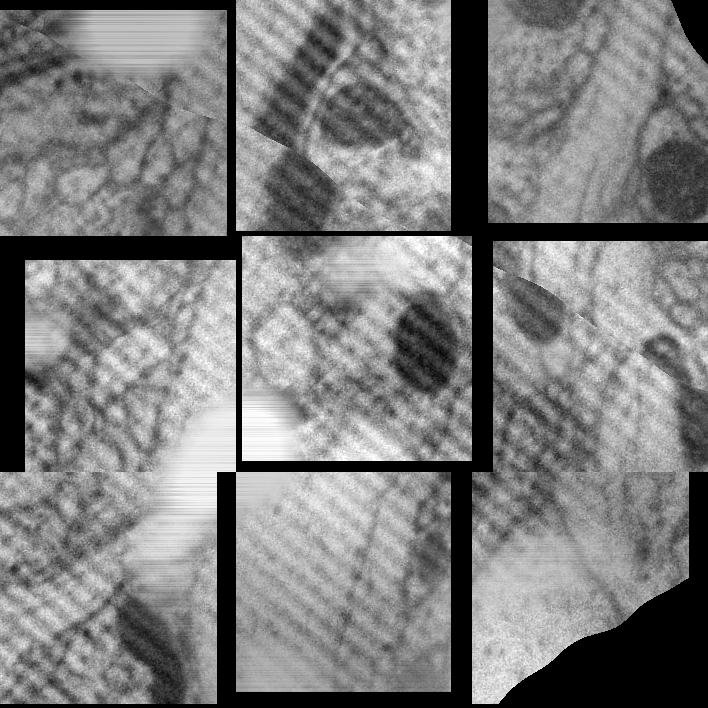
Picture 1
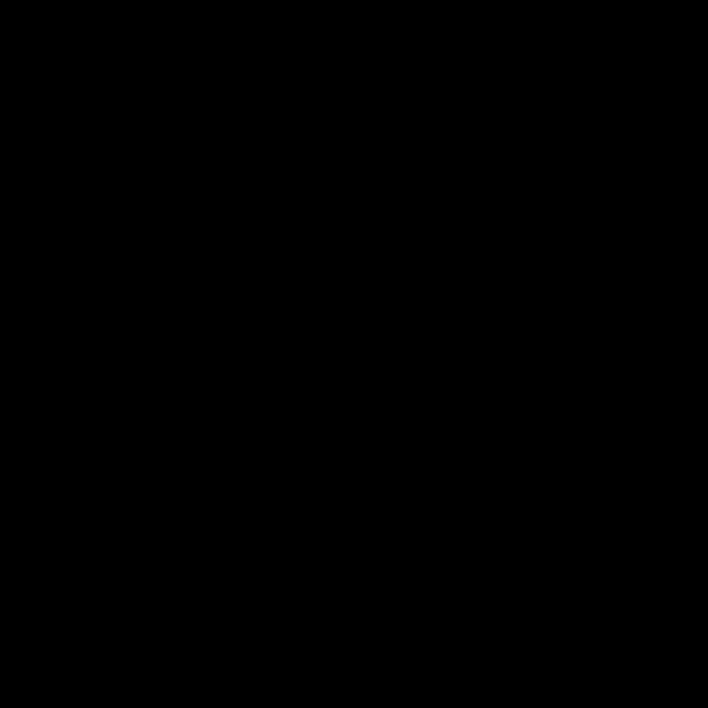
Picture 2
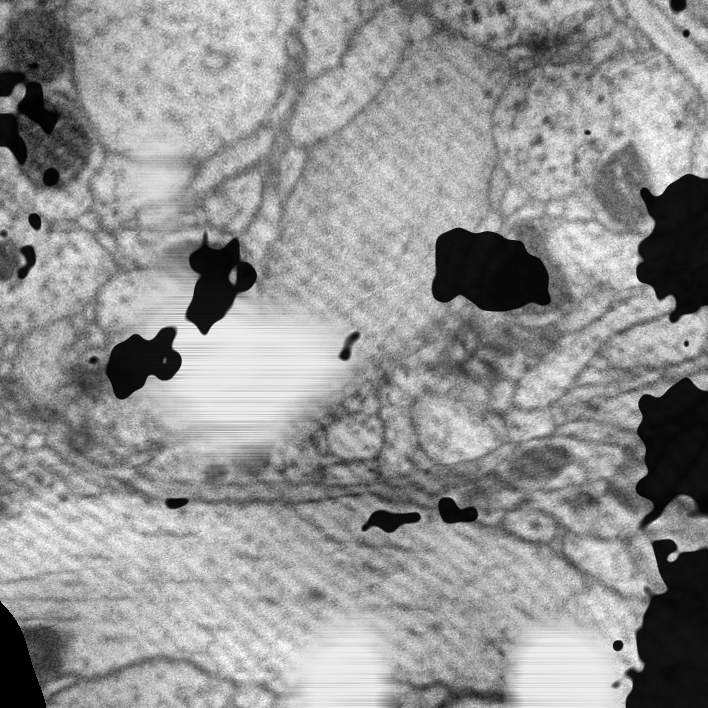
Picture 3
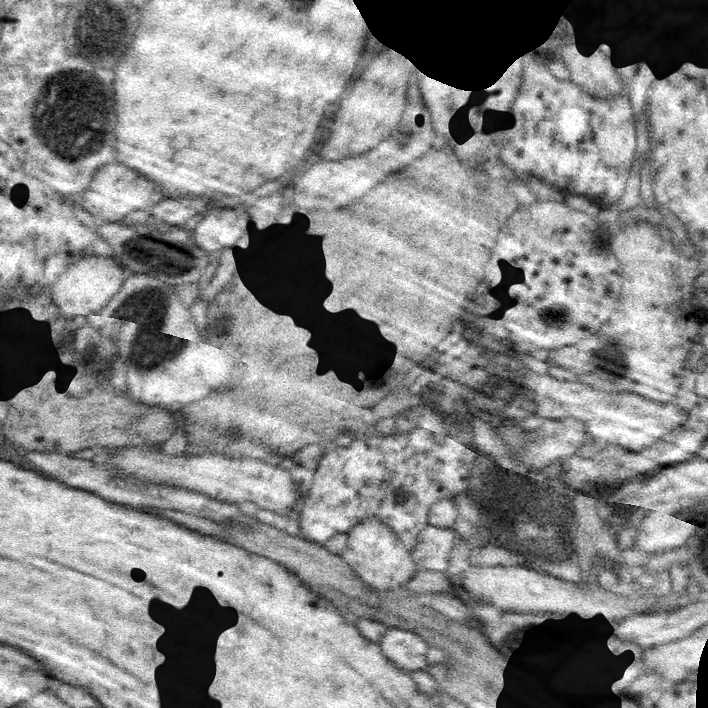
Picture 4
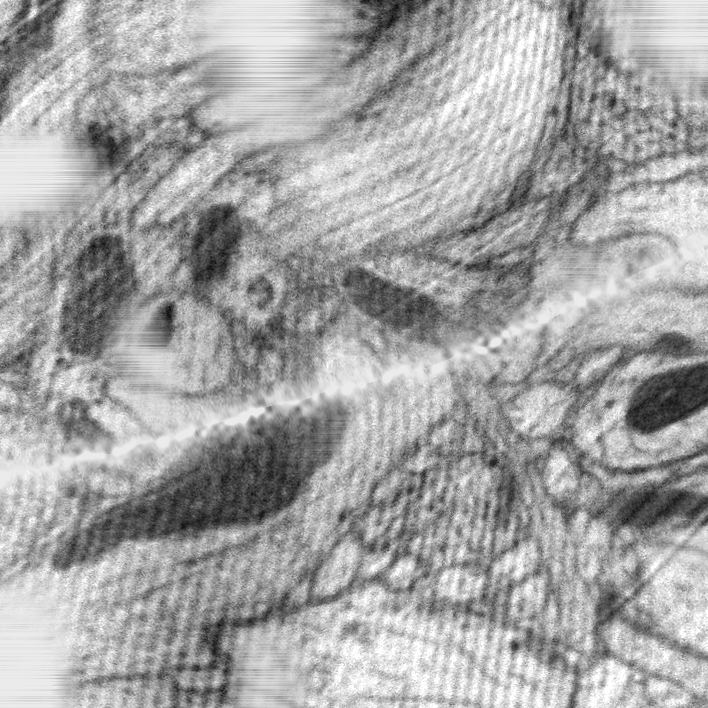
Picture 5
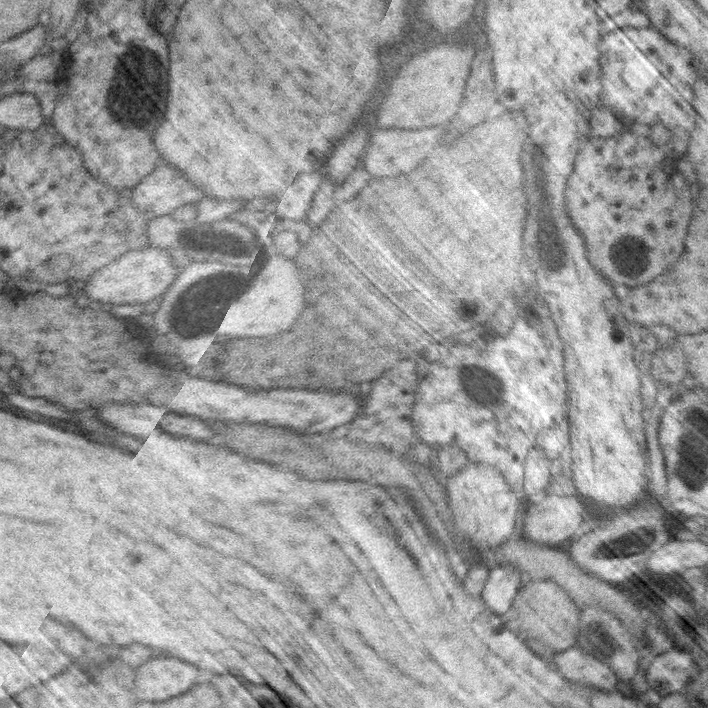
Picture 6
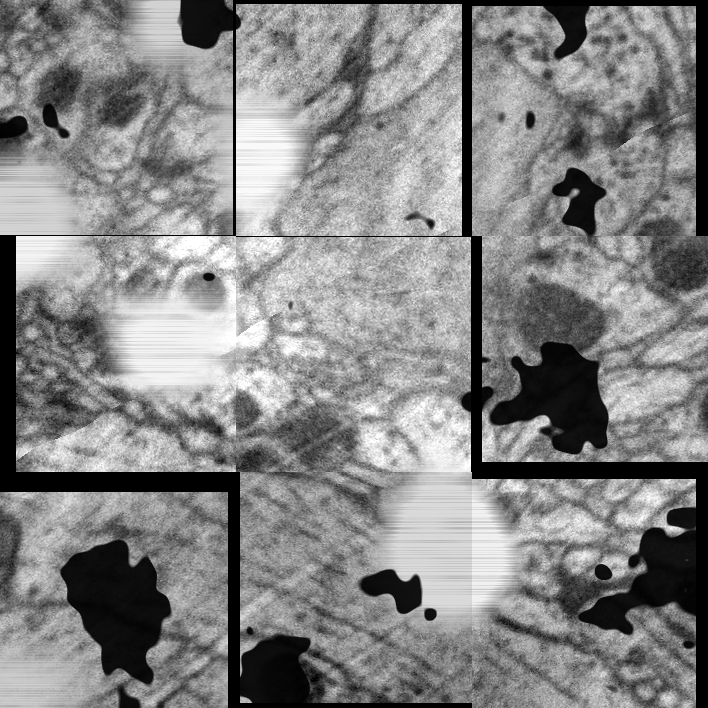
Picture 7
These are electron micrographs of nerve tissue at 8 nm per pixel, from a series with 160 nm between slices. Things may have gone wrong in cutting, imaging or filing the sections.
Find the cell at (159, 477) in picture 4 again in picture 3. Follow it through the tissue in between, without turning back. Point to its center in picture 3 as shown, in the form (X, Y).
(353, 437)

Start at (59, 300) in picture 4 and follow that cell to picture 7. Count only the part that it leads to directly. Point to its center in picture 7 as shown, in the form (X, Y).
(179, 230)

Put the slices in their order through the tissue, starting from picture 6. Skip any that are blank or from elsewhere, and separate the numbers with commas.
6, 4, 3, 7, 5, 1

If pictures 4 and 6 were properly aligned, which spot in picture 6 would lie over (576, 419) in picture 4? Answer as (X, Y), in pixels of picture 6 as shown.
(661, 373)

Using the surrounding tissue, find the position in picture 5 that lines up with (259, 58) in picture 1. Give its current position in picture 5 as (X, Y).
(189, 557)

